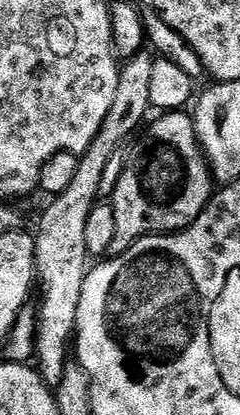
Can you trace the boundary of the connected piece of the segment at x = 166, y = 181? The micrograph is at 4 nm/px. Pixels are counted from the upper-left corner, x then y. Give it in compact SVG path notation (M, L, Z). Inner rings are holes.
M178 110L166 112L156 118L158 120L153 125L150 123L140 133L141 141L134 146L133 153L125 156L123 178L119 178L119 186L115 186L111 197L115 210L115 239L109 247L110 257L121 256L142 236L172 234L188 228L205 209L215 192L215 181L209 171L208 160L201 153L201 143L193 129L192 115L188 111Z

